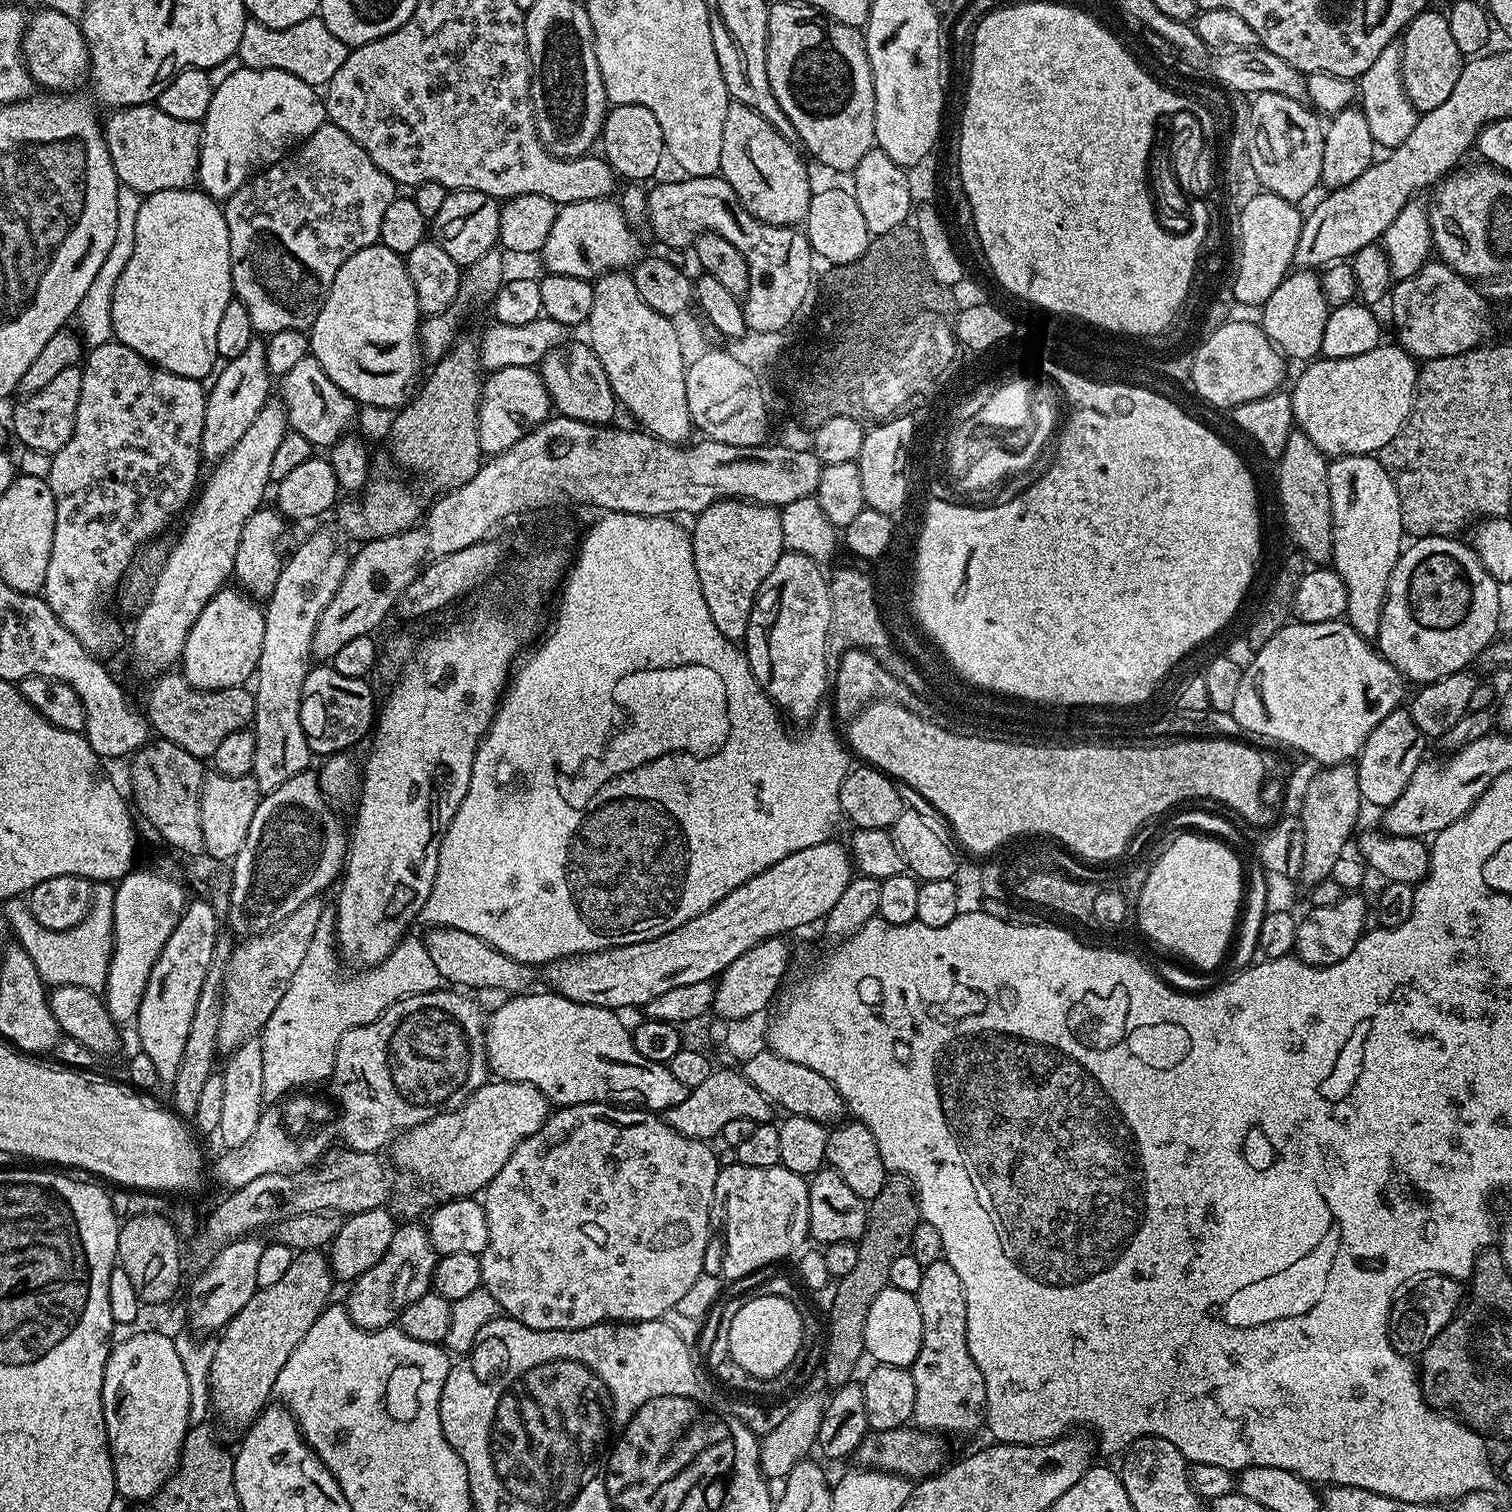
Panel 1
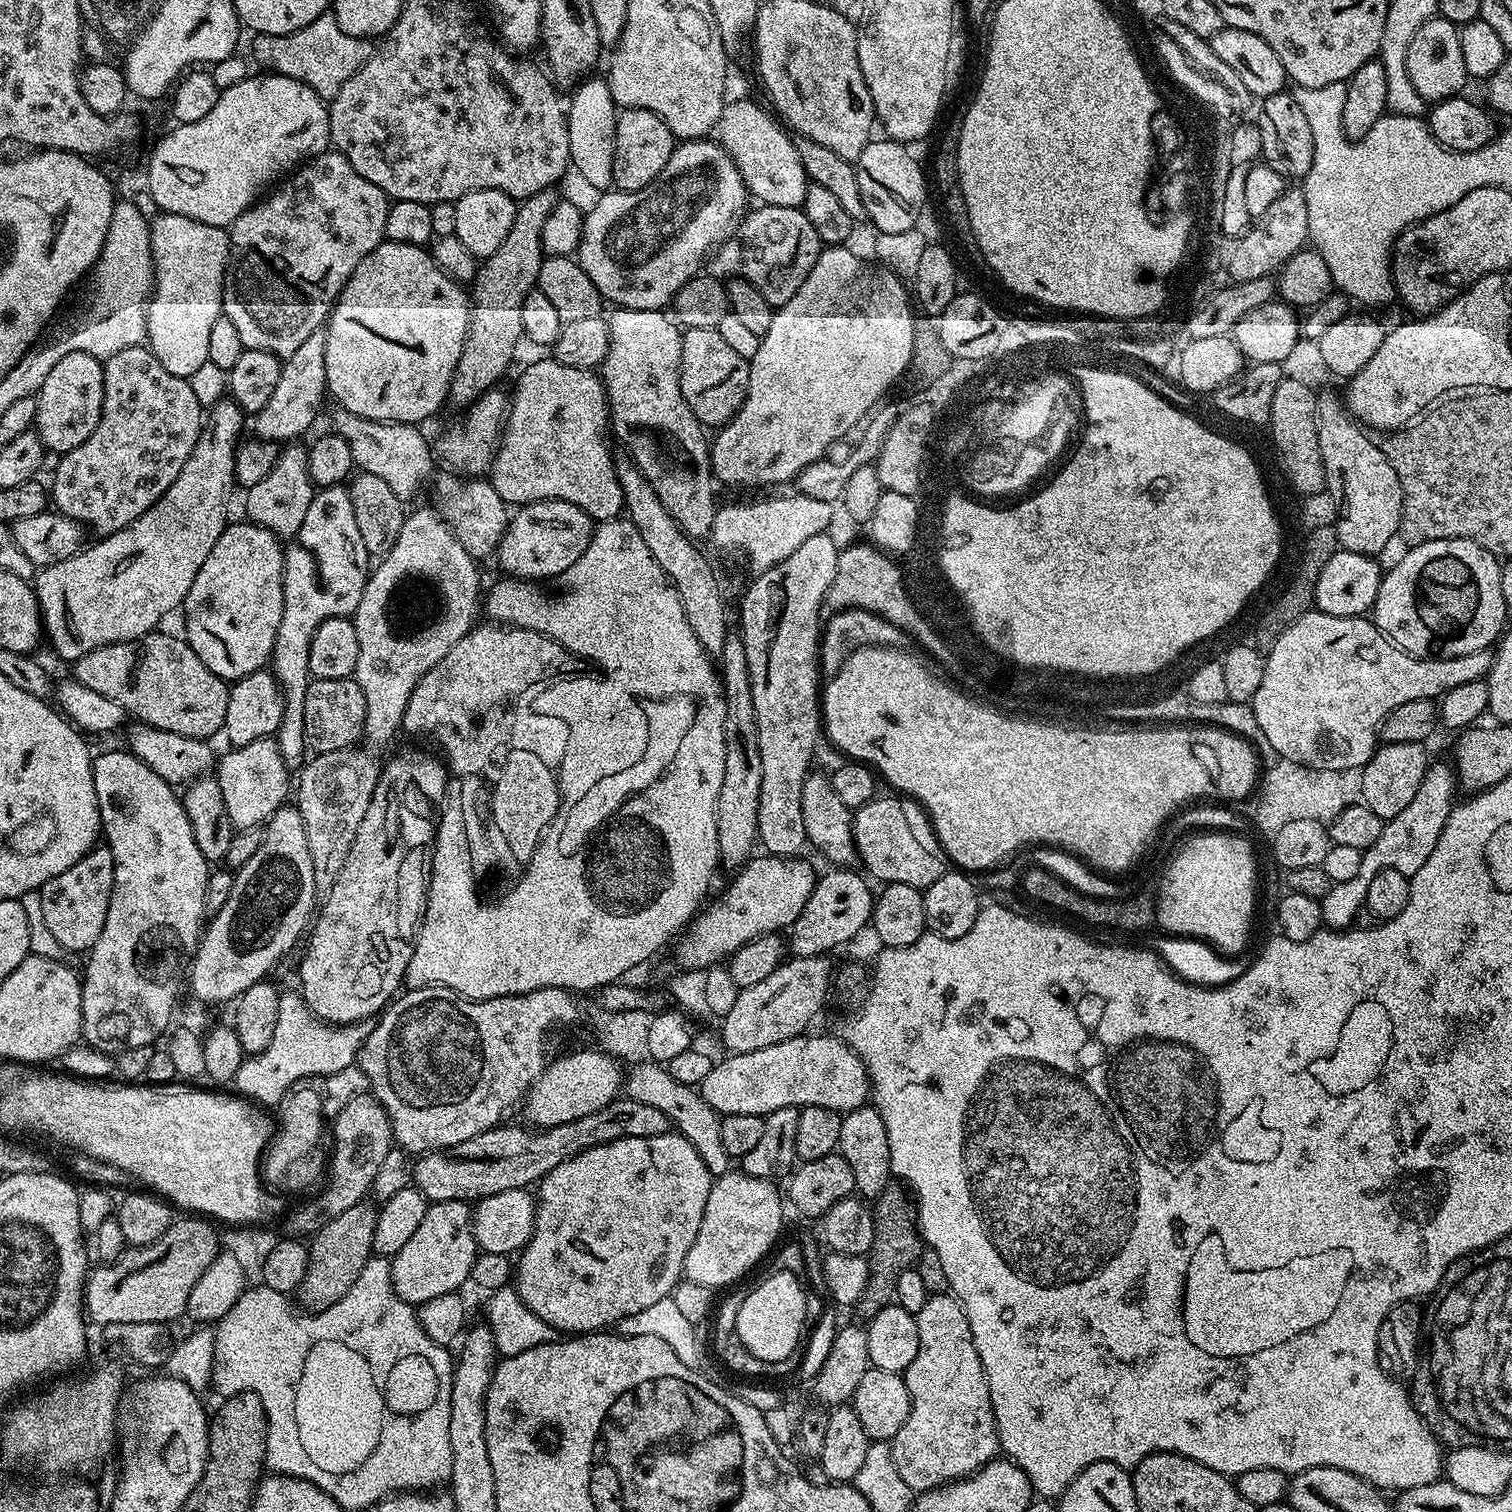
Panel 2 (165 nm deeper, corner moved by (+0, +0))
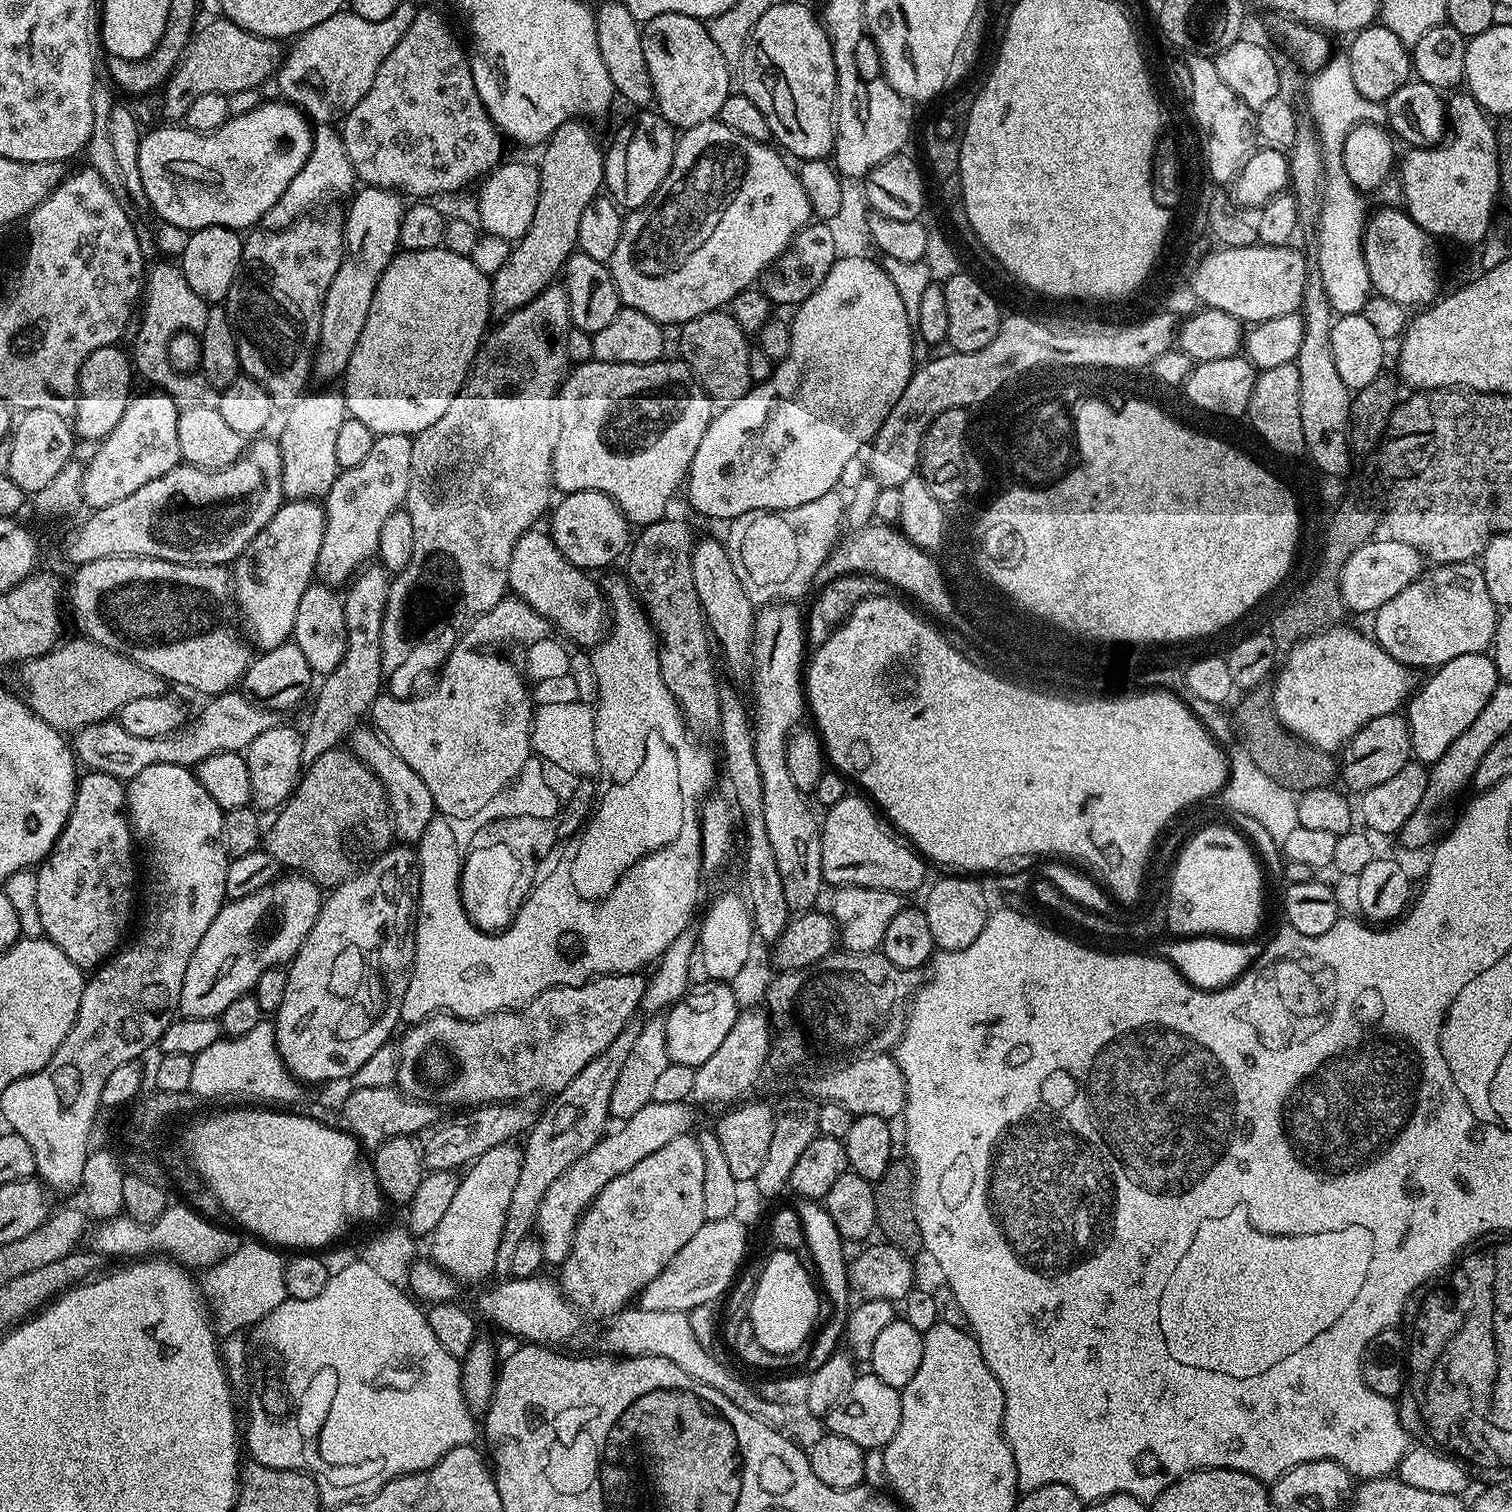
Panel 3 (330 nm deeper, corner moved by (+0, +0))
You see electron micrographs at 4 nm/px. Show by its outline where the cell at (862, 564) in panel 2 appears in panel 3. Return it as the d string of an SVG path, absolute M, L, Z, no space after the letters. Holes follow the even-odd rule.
M873 522L866 528L849 531L847 533L849 536L845 535L828 553L822 566L818 566L812 584L817 589L821 589L830 582L834 582L834 578L842 578L850 574L873 576L885 585L893 584L897 588L895 589L897 593L905 592L900 594L907 597L909 601L927 609L932 608L932 611L946 617L953 617L951 601L948 600L947 592L943 590L943 581L936 572L936 565L932 564L928 556L920 555L920 552L909 547L905 540L901 540L900 536L888 531L887 528L887 524Z

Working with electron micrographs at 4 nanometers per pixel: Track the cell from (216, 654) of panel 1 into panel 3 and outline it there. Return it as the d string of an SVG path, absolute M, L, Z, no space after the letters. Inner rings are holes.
M288 500L281 504L280 509L274 514L274 518L270 518L270 522L266 522L266 526L250 543L244 548L244 553L236 557L230 568L232 577L232 586L234 589L235 599L238 601L239 607L248 615L248 624L252 627L251 643L257 644L257 649L267 650L277 648L283 644L289 643L292 631L294 630L294 618L298 618L298 602L302 602L302 594L306 594L309 584L313 583L316 576L316 563L318 562L318 550L322 548L322 538L324 537L324 509L317 501L314 500Z

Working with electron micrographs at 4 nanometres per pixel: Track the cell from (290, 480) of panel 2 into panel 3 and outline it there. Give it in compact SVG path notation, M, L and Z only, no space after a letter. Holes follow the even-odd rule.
M339 391L311 392L292 401L278 435L282 454L282 490L288 500L319 501L327 497L330 486L334 486L342 471L334 453L338 430L342 422L349 419L344 397Z

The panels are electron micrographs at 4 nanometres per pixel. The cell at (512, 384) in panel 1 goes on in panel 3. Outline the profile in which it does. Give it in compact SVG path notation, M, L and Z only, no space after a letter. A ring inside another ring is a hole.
M595 358L584 364L576 364L564 377L564 383L560 386L558 393L558 439L554 458L552 459L552 483L561 493L569 492L601 492L606 494L622 510L622 514L632 526L643 526L653 524L665 519L668 503L676 491L681 491L685 483L690 462L694 462L694 453L698 450L698 442L702 442L702 434L710 426L714 415L714 401L696 375L688 368L683 359L668 360L661 358L649 364L615 364L614 362L602 362Z

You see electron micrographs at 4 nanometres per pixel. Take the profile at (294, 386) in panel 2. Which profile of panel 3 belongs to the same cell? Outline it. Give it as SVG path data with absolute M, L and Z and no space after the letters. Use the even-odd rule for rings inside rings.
M364 186L351 197L350 202L352 205L348 208L348 217L343 217L342 220L344 257L338 266L338 274L334 274L334 282L330 282L330 290L326 290L322 306L320 343L316 345L314 353L314 376L320 380L332 380L335 376L336 379L343 377L350 362L350 354L354 354L354 346L358 346L358 338L362 338L362 326L366 326L366 314L370 310L374 290L378 286L378 278L382 278L386 266L400 248L400 227L406 204L397 193L391 188Z

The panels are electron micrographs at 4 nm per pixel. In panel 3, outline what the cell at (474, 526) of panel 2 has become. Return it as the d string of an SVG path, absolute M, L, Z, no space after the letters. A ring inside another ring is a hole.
M533 530L522 534L516 540L514 554L510 554L510 566L508 567L508 587L511 595L528 604L541 615L542 618L550 618L550 622L558 622L562 634L570 638L573 644L584 650L591 650L600 643L608 634L610 627L610 604L606 599L601 585L591 580L589 573L583 568L574 566L558 550L558 546L552 541L547 531Z

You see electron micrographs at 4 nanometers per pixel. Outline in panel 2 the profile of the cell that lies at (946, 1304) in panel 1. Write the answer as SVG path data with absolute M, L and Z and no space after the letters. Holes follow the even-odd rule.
M932 1294L929 1295L926 1306L922 1306L922 1310L918 1310L914 1315L918 1322L918 1358L914 1358L914 1362L910 1362L908 1369L902 1373L906 1386L910 1390L910 1414L906 1418L906 1422L902 1422L902 1430L898 1430L898 1434L892 1436L890 1443L892 1445L892 1461L894 1466L898 1466L898 1474L902 1474L902 1482L906 1482L906 1486L910 1486L913 1494L919 1494L943 1488L953 1480L963 1480L964 1477L972 1475L990 1463L991 1460L997 1459L1000 1452L1000 1439L996 1433L996 1419L990 1402L990 1390L984 1377L982 1358L978 1358L978 1350L974 1346L974 1334L970 1334L970 1322L966 1318L964 1307L951 1294Z

